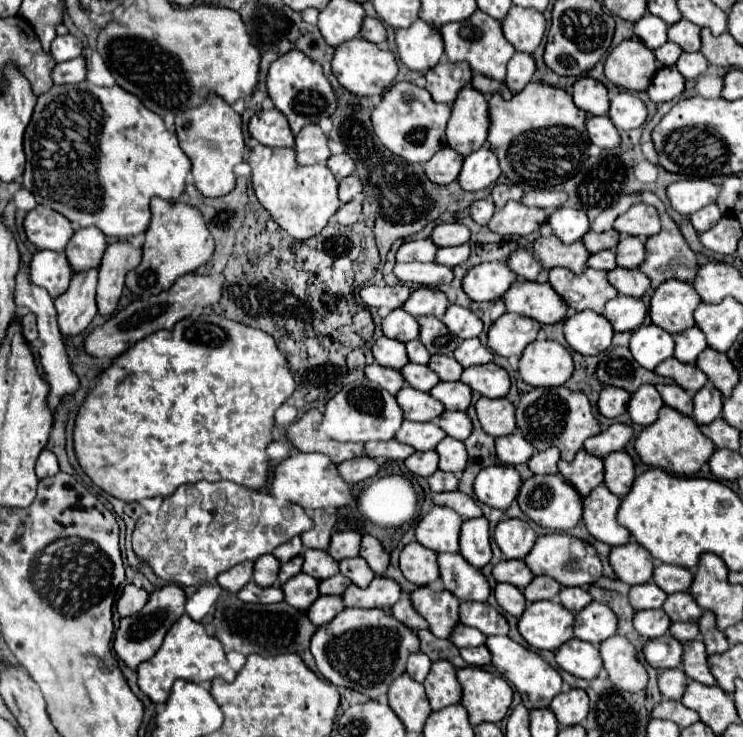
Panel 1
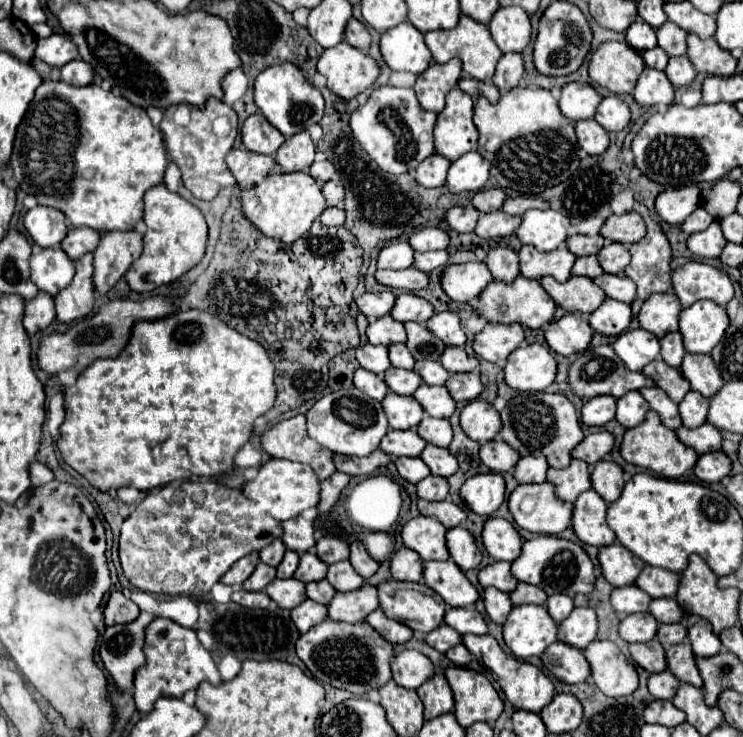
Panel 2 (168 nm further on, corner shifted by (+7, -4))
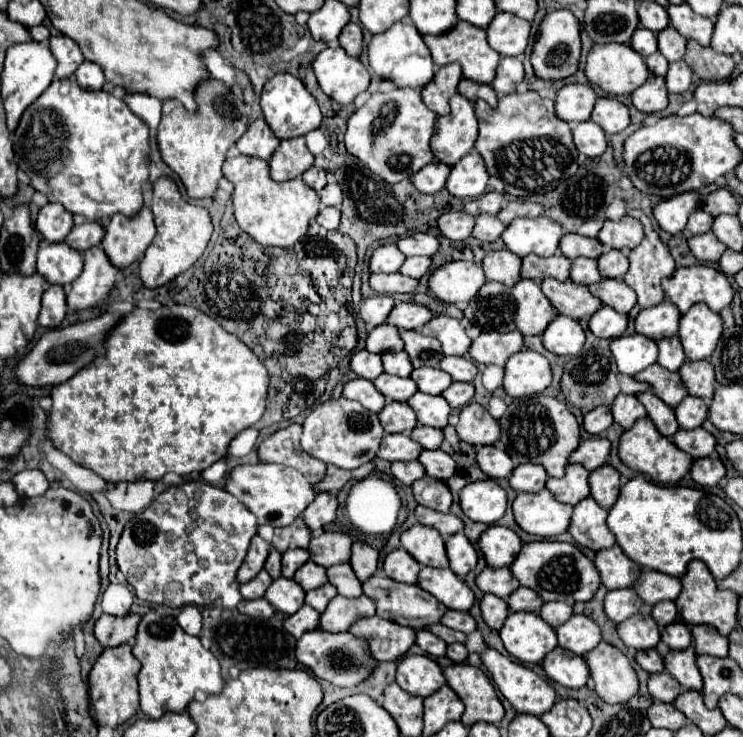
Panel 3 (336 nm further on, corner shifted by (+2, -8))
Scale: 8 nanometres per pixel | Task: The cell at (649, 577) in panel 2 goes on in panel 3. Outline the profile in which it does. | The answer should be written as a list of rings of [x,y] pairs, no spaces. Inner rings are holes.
[[[643,571],[633,585],[633,591],[643,599],[643,603],[655,605],[665,599],[675,599],[681,591],[681,581],[659,571]]]

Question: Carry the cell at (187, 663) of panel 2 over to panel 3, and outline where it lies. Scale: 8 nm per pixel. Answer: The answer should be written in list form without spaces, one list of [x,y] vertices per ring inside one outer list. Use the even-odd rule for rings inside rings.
[[[149,611],[141,617],[133,655],[141,661],[141,669],[137,673],[141,711],[151,719],[159,719],[169,711],[183,713],[197,691],[203,691],[205,695],[217,695],[223,689],[219,661],[201,645],[199,637],[187,635],[169,615],[163,617],[157,611]]]

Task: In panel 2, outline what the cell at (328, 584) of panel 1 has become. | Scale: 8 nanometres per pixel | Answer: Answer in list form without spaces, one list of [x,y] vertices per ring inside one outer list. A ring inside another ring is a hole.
[[[322,579],[322,581],[314,581],[314,583],[308,583],[306,585],[306,591],[308,591],[308,599],[316,601],[316,603],[330,603],[330,599],[334,597],[336,589],[330,585],[330,581]]]

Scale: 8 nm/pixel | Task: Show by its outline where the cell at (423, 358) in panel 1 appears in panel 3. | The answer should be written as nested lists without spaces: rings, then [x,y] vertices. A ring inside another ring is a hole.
[[[405,351],[383,353],[383,369],[385,369],[385,373],[397,375],[397,377],[409,377],[409,373],[413,371],[411,361]]]

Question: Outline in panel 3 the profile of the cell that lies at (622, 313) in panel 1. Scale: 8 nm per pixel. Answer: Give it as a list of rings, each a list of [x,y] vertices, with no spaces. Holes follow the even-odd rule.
[[[603,305],[591,319],[589,319],[589,329],[595,337],[605,337],[605,339],[615,339],[621,337],[627,329],[627,315],[617,313],[615,309]]]

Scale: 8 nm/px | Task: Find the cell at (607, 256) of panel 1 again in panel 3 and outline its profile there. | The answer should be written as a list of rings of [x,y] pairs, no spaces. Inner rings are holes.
[[[579,257],[573,259],[571,263],[571,281],[579,283],[579,285],[591,285],[601,281],[603,277],[597,271],[597,261],[589,259],[589,257]]]

